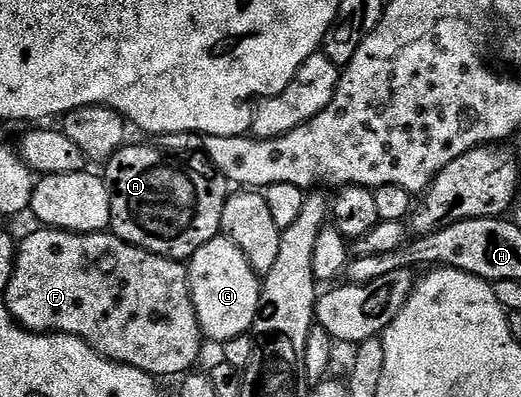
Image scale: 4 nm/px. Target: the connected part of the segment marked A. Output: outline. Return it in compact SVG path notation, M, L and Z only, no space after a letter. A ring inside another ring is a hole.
M123 146L104 166L110 188L109 229L120 240L153 254L190 259L208 240L219 237L222 229L228 183L223 174L209 173L193 170L162 148Z

